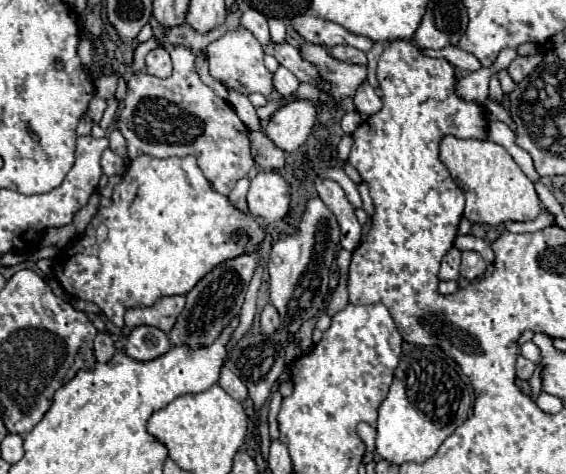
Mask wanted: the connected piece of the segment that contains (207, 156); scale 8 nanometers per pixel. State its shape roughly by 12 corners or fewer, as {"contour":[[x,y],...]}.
{"contour":[[196,53],[134,73],[118,129],[138,155],[194,155],[228,195],[254,165],[248,127]]}

